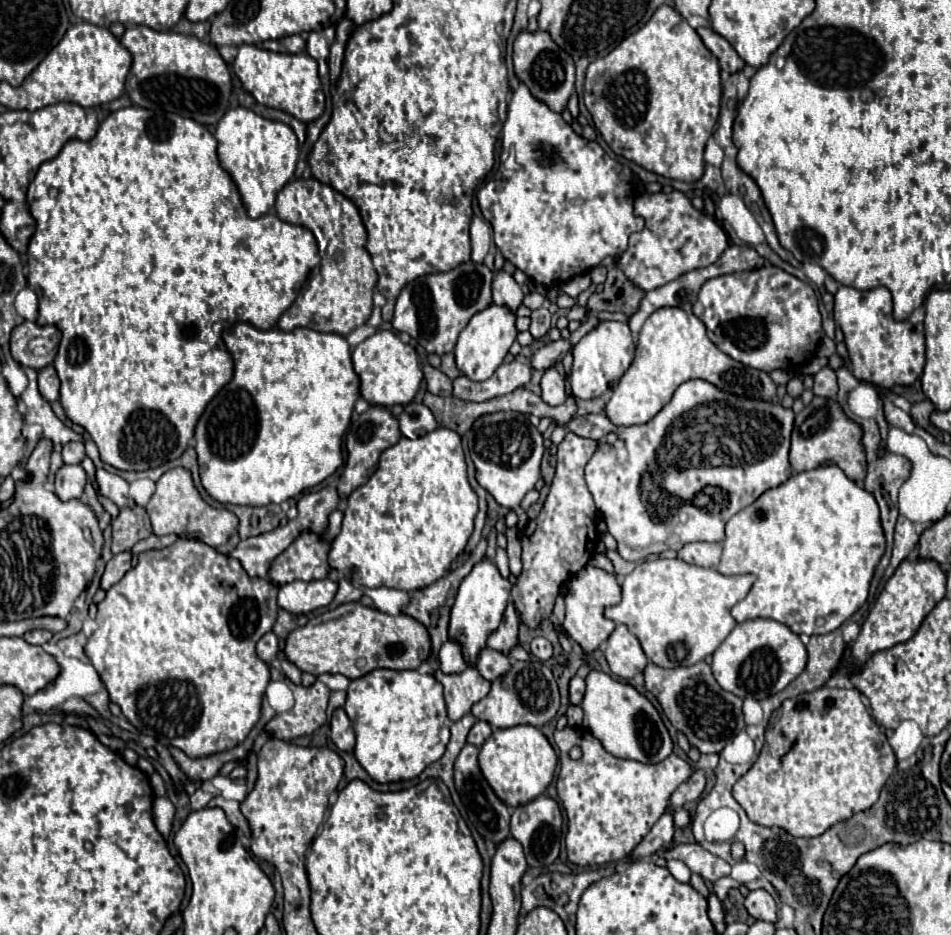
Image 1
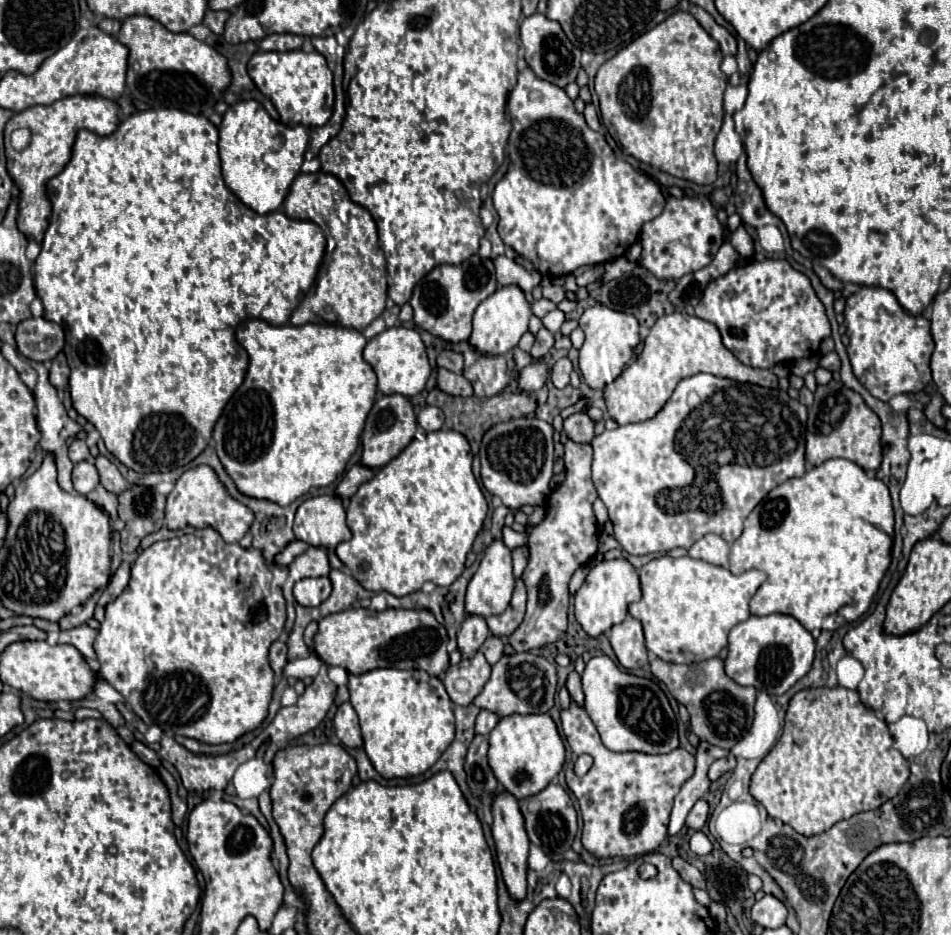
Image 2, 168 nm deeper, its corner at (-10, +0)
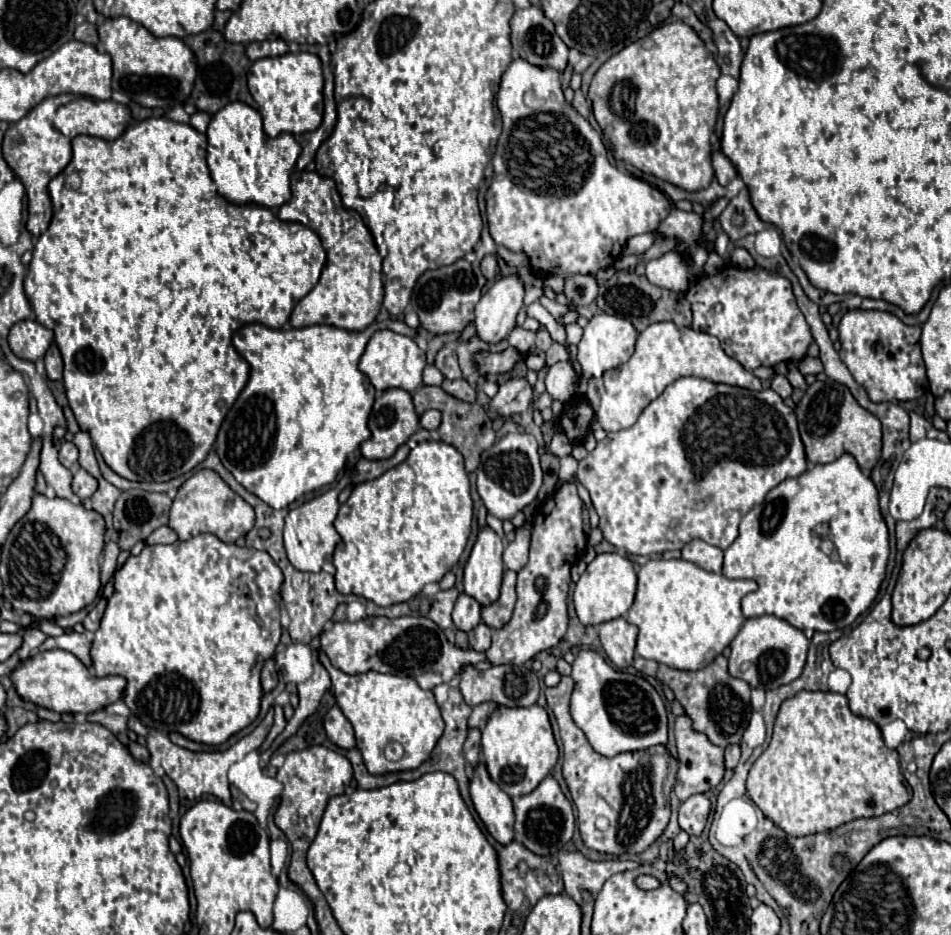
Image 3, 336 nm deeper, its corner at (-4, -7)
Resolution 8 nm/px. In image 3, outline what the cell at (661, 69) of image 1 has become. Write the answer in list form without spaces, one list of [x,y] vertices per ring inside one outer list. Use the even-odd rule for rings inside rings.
[[[679,19],[609,57],[591,81],[589,99],[603,137],[613,145],[613,157],[683,191],[705,189],[713,181],[709,139],[719,111],[715,89],[719,75],[713,53]]]

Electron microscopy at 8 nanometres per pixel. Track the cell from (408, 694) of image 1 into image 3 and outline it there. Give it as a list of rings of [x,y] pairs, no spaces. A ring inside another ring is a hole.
[[[319,651],[318,658],[331,675],[337,705],[355,729],[357,749],[361,751],[369,773],[417,769],[431,755],[443,733],[443,719],[431,691],[423,691],[411,677],[385,675],[377,671],[347,675],[341,669],[335,669],[322,651]],[[393,741],[401,743],[405,749],[405,755],[397,763],[387,761],[383,755],[383,749]]]

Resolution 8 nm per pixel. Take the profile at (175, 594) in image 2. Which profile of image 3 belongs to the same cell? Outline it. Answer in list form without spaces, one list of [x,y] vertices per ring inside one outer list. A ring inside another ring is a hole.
[[[203,533],[197,537],[191,537],[187,541],[175,541],[171,545],[149,545],[145,547],[139,555],[131,555],[113,575],[113,585],[115,591],[111,599],[107,601],[105,615],[101,619],[101,627],[95,633],[93,639],[93,669],[97,677],[107,677],[107,675],[121,675],[127,679],[125,695],[123,701],[127,707],[133,711],[133,715],[147,725],[149,729],[163,729],[167,733],[181,733],[193,741],[207,743],[207,745],[221,745],[225,743],[231,735],[247,727],[249,723],[255,721],[259,715],[259,701],[263,697],[263,689],[259,683],[259,673],[261,667],[267,659],[275,655],[275,647],[281,637],[280,623],[280,601],[281,585],[283,585],[283,573],[277,567],[277,563],[265,553],[257,551],[253,547],[237,547],[233,543],[223,543],[217,535],[213,533]]]

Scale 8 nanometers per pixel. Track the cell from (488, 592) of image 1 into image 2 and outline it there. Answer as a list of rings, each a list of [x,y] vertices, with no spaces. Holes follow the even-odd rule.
[[[495,540],[487,548],[485,556],[481,558],[481,564],[479,564],[475,576],[471,578],[471,582],[467,586],[465,614],[469,614],[469,616],[477,614],[477,616],[483,616],[483,618],[501,614],[511,602],[513,588],[515,588],[515,578],[513,578],[513,568],[511,568],[511,550],[501,540]]]

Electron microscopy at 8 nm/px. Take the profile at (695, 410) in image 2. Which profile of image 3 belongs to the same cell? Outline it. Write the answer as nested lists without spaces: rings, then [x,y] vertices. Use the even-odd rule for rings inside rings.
[[[681,377],[681,379],[673,381],[671,385],[667,385],[665,391],[643,409],[643,413],[639,415],[637,423],[633,427],[621,429],[615,433],[607,433],[607,437],[603,441],[599,441],[597,447],[583,461],[579,461],[577,479],[591,495],[593,507],[599,515],[599,527],[603,531],[603,537],[609,543],[613,543],[617,549],[627,551],[629,555],[653,555],[653,553],[663,553],[663,551],[671,551],[671,549],[683,549],[683,545],[687,545],[693,539],[709,541],[709,545],[717,545],[719,549],[725,551],[735,541],[735,537],[739,533],[737,527],[739,527],[741,517],[747,511],[751,511],[755,505],[759,505],[765,499],[765,495],[773,487],[777,487],[783,479],[799,477],[805,469],[807,469],[807,459],[805,459],[803,443],[799,437],[795,413],[791,407],[787,407],[783,403],[781,397],[777,397],[777,393],[773,393],[773,389],[749,391],[749,389],[721,385],[721,383],[713,383],[713,381],[705,381],[705,379],[697,379],[697,377]]]

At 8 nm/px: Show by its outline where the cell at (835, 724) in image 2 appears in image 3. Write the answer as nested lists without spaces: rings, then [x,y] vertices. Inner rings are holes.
[[[801,691],[783,701],[773,723],[769,747],[749,771],[747,793],[763,815],[791,837],[829,831],[861,817],[879,817],[903,807],[911,799],[909,785],[901,773],[899,755],[895,749],[885,747],[881,729],[871,719],[853,715],[847,697],[831,691]]]

